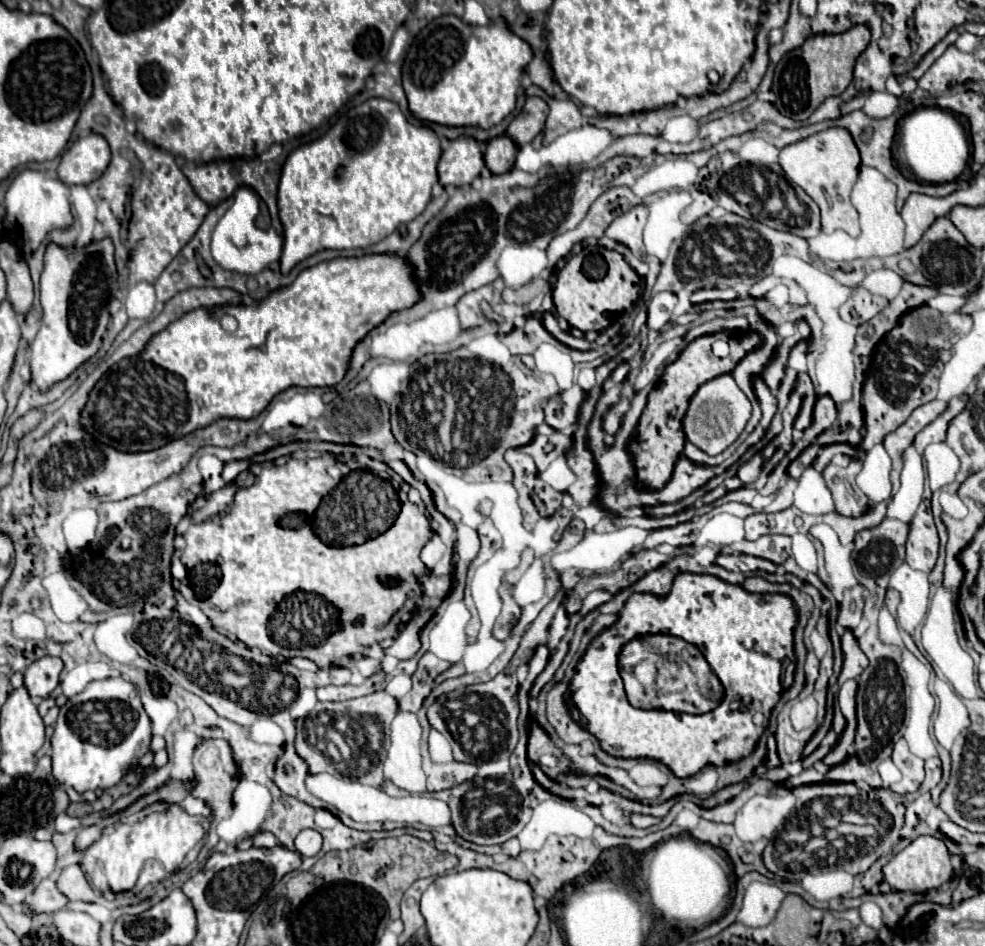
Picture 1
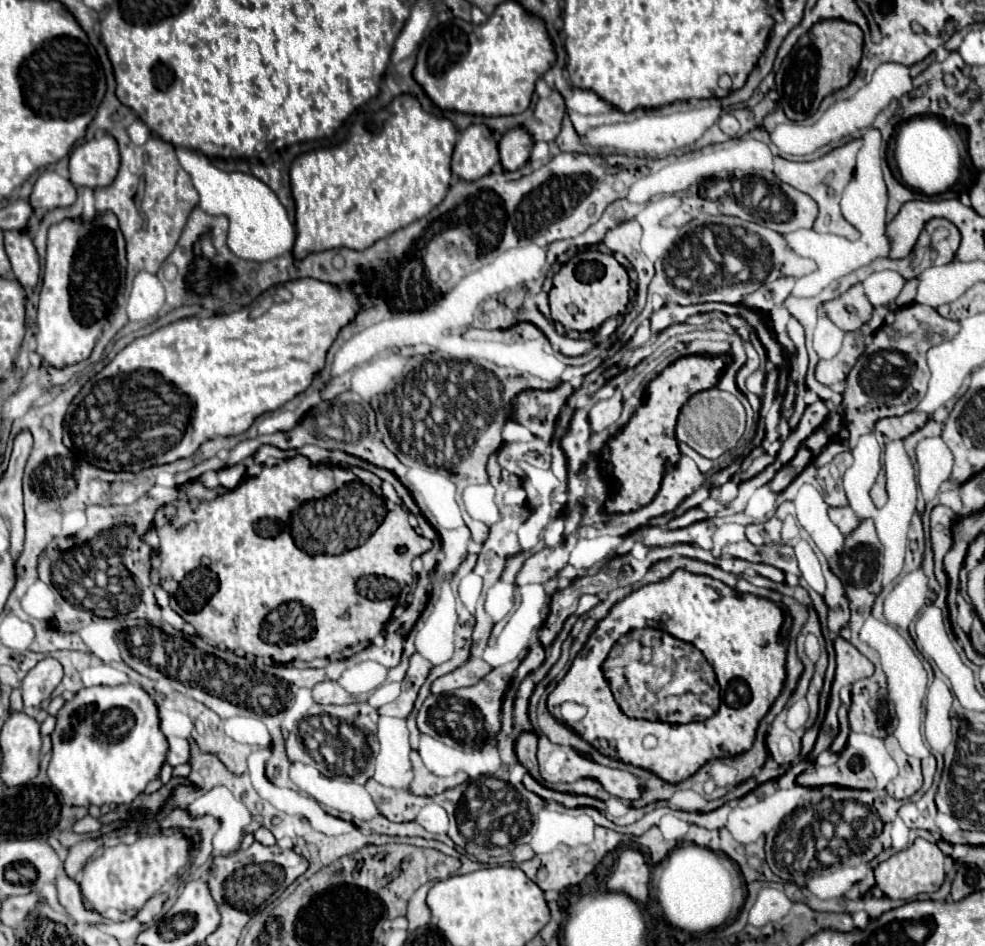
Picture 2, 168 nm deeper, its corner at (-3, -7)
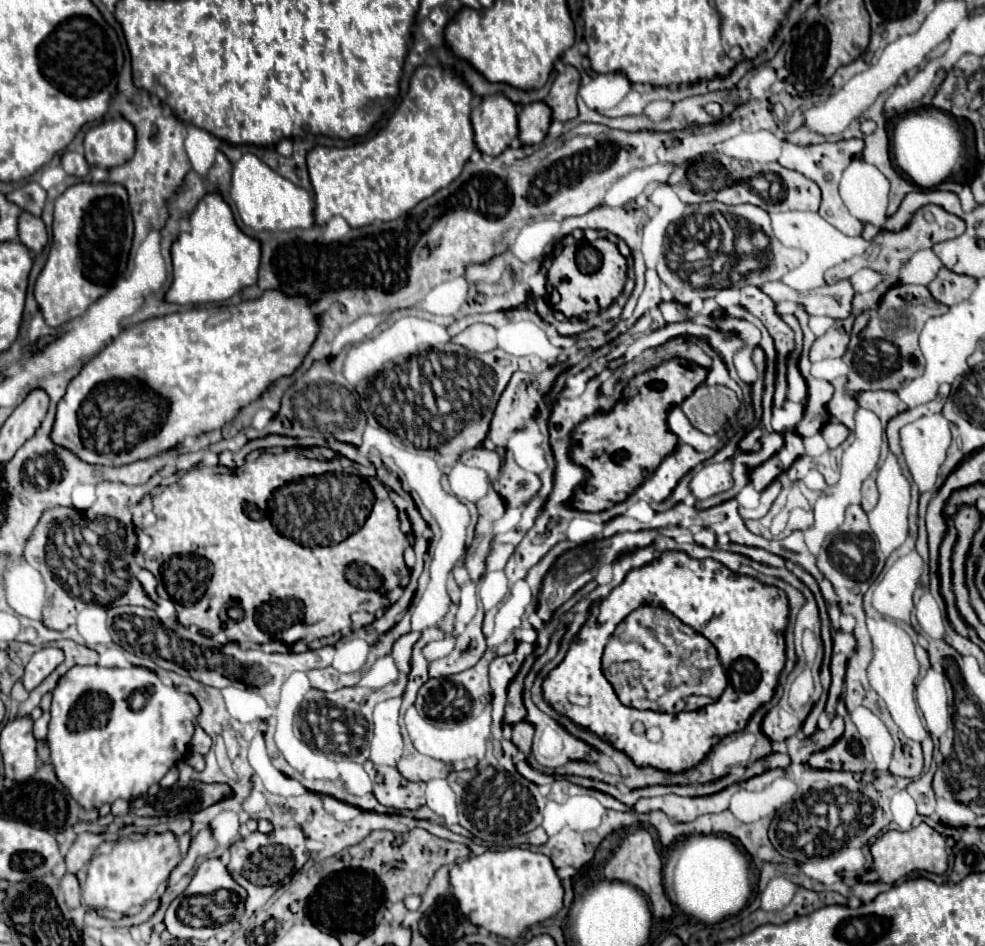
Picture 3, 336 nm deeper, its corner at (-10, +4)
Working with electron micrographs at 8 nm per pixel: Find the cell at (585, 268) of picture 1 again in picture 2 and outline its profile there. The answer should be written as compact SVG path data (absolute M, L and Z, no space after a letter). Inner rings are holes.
M595 251L595 259L591 267L593 267L591 277L583 279L577 277L575 261L567 261L553 277L553 287L549 291L551 317L555 323L561 323L565 329L575 329L579 333L597 331L603 321L623 313L629 303L629 275L613 255Z

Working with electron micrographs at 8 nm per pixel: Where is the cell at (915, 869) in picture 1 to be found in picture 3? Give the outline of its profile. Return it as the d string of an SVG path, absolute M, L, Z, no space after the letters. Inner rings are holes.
M920 824L908 832L888 830L884 832L872 846L870 854L874 858L874 868L882 882L894 884L896 880L912 874L912 872L932 872L932 874L944 874L948 868L948 854L946 854L946 842L944 838L930 828L928 824Z

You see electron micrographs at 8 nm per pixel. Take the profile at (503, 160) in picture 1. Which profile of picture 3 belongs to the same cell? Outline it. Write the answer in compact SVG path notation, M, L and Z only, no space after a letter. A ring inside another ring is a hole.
M532 102L520 110L518 120L520 120L522 144L526 144L526 146L540 144L552 122L552 110L544 102Z

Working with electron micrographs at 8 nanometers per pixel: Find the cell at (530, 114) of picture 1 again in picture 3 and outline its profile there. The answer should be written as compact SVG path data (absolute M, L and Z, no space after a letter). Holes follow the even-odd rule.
M568 66L566 72L558 74L550 94L546 98L546 104L554 110L554 120L566 122L578 116L578 106L576 106L576 96L578 96L578 86L580 86L580 72L574 66Z

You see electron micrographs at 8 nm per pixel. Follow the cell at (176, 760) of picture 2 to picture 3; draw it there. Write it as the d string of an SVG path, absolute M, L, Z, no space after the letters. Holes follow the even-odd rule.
M196 724L194 735L190 742L190 751L205 755L209 752L212 743L211 737L208 736L208 734L198 724Z

